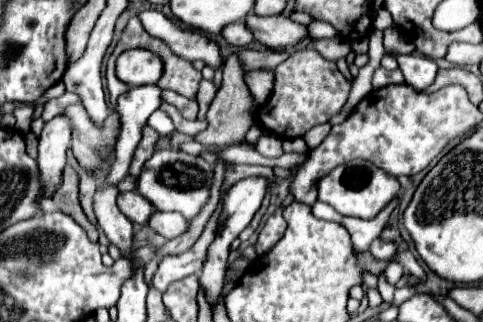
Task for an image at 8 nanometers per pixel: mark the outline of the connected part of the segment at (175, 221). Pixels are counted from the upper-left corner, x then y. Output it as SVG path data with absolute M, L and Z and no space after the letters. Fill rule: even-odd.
M156 210L148 218L146 226L150 230L158 232L160 236L164 236L166 240L170 240L170 238L180 236L180 232L184 232L184 228L188 226L188 222L186 222L184 216L180 216L176 212L160 212L160 210Z

